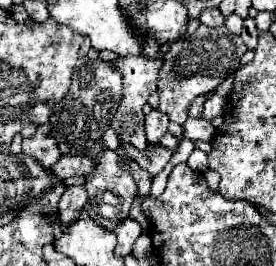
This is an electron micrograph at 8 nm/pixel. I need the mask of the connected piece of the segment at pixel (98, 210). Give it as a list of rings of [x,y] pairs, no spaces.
[[[104,151],[98,167],[86,177],[86,191],[88,191],[88,203],[84,211],[92,217],[94,223],[104,227],[106,231],[114,231],[124,217],[128,217],[130,205],[138,193],[138,187],[130,175],[130,169],[124,169],[118,165],[118,155],[116,151]]]

